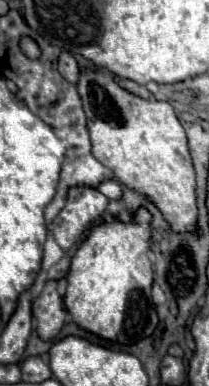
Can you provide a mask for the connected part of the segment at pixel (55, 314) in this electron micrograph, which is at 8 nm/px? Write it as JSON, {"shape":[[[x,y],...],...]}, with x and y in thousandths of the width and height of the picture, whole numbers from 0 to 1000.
{"shape":[[[225,725],[206,756],[158,782],[158,819],[177,824],[177,860],[206,881],[244,881],[282,865],[311,834],[311,788],[273,756],[273,725]]]}

